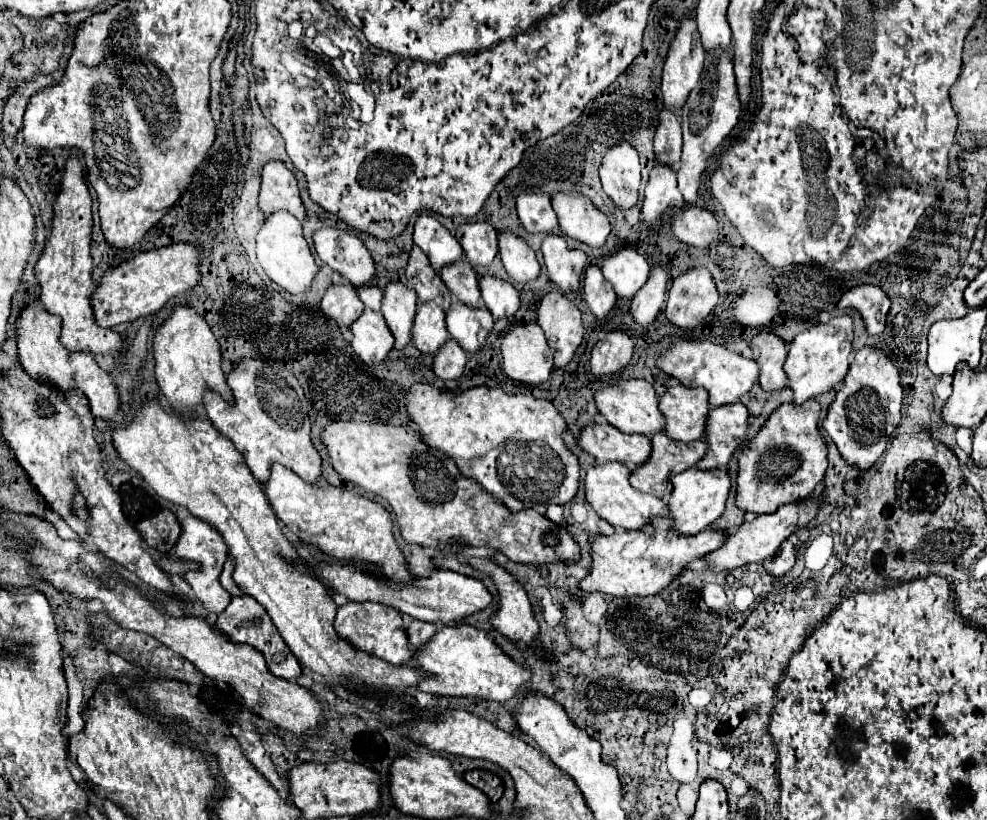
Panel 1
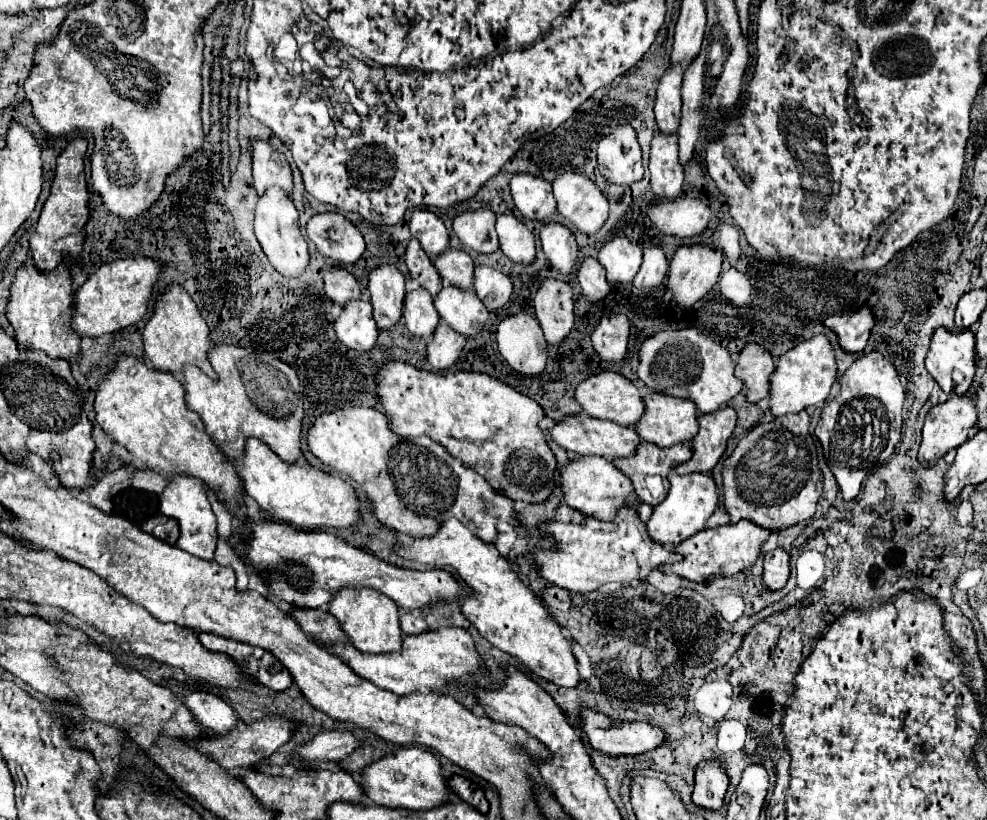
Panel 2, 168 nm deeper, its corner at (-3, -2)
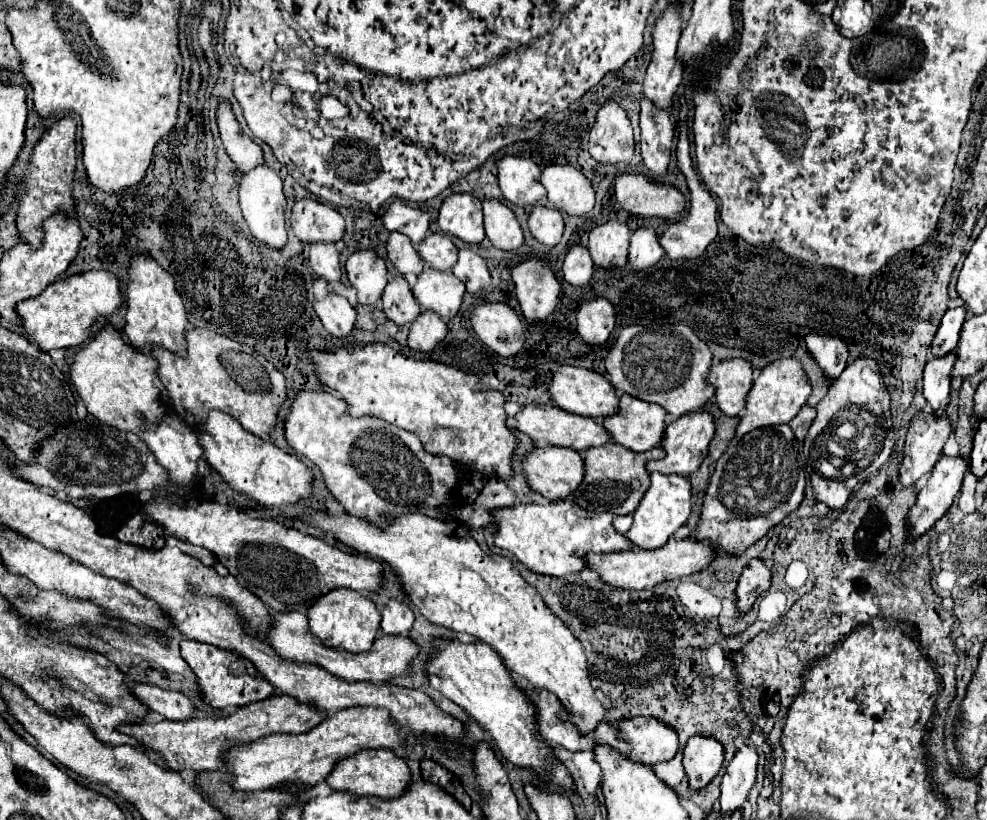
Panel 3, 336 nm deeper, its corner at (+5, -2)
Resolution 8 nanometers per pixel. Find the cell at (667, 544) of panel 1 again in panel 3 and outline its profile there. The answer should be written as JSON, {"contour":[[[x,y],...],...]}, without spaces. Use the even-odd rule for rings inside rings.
{"contour":[[[562,500],[554,504],[514,504],[494,512],[496,534],[494,544],[512,552],[528,570],[546,576],[570,576],[580,574],[588,568],[586,554],[590,552],[624,552],[632,550],[632,542],[616,532],[612,524],[612,514],[588,512],[572,500]]]}

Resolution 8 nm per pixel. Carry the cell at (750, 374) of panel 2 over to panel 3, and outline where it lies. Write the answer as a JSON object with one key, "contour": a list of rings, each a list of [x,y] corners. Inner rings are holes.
{"contour":[[[730,358],[730,360],[722,360],[718,366],[712,366],[708,382],[716,386],[716,404],[724,414],[740,416],[744,412],[748,392],[752,390],[752,374],[754,374],[754,366],[744,358]]]}

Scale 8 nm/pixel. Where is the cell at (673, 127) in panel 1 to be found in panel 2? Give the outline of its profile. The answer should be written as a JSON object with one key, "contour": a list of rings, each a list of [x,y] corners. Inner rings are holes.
{"contour":[[[680,64],[668,66],[668,70],[662,74],[660,84],[656,88],[654,114],[656,114],[656,124],[662,132],[676,132],[680,126],[682,74],[684,74],[684,68]]]}

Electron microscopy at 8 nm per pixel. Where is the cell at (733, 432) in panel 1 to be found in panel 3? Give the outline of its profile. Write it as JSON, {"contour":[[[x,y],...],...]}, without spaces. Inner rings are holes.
{"contour":[[[692,412],[692,414],[684,414],[678,420],[670,422],[664,430],[664,450],[666,456],[662,460],[652,460],[648,462],[648,472],[662,472],[662,474],[680,474],[680,476],[690,476],[692,472],[696,472],[702,464],[702,460],[708,454],[708,446],[712,442],[716,434],[716,426],[714,426],[714,416],[710,412]]]}

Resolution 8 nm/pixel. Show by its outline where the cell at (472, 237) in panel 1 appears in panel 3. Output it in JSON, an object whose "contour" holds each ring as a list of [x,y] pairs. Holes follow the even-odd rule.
{"contour":[[[472,194],[448,196],[440,208],[438,226],[444,234],[456,236],[466,244],[478,244],[484,240],[482,202]]]}

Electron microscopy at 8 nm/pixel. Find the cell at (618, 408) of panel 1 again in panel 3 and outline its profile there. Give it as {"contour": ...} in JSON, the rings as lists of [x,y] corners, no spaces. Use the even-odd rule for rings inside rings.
{"contour":[[[562,366],[554,372],[552,384],[550,384],[550,394],[552,400],[564,408],[566,412],[588,416],[588,418],[604,418],[612,416],[616,408],[620,408],[620,396],[612,388],[612,384],[598,372],[586,370],[586,368],[576,368],[576,366]]]}

